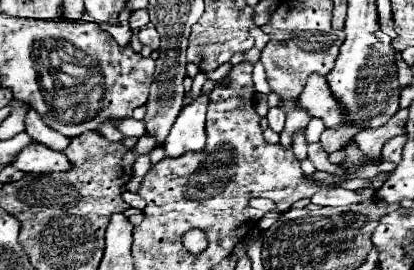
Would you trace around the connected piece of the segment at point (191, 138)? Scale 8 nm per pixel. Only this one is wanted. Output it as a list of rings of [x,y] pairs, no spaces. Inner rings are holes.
[[[201,94],[193,104],[185,106],[165,138],[165,156],[179,158],[187,152],[197,152],[205,148],[205,110],[207,110],[207,96]]]

